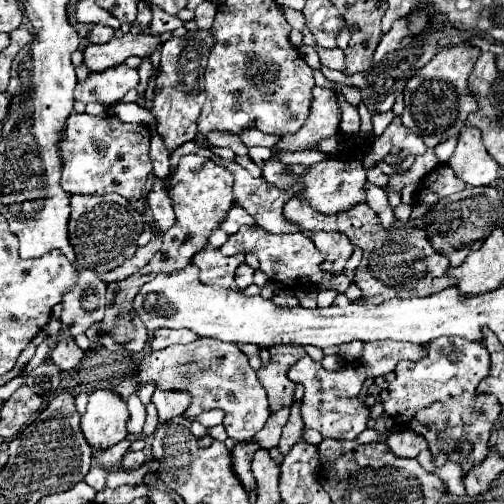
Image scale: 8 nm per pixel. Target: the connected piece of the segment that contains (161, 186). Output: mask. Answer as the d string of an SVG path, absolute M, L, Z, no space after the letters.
M163 178L153 180L153 188L147 194L147 204L149 204L149 210L153 214L153 222L157 224L157 228L161 232L169 230L173 226L173 222L175 222L175 214L173 214L169 188L167 188Z

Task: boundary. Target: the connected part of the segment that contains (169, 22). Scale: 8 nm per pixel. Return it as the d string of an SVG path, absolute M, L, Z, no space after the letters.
M153 7L152 21L149 32L152 34L162 34L168 31L173 31L179 27L184 26L184 22L175 16L171 16L159 8Z

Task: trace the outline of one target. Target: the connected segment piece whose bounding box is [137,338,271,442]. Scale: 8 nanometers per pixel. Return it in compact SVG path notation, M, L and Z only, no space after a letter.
M197 338L187 346L169 346L157 352L143 354L137 370L137 380L141 384L155 382L157 388L189 390L193 396L191 406L185 410L189 418L205 410L219 408L225 412L223 426L229 438L237 442L251 440L269 418L269 404L263 386L259 384L255 370L249 366L247 356L235 344L223 344L213 338Z

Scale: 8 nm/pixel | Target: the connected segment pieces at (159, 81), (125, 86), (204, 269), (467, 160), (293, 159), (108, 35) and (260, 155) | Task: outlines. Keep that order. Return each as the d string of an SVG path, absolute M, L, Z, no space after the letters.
M199 28L199 30L189 30L185 36L171 36L161 46L161 62L159 62L161 74L155 76L155 90L151 96L149 112L155 116L157 134L161 134L165 146L171 146L171 150L175 150L187 140L193 140L197 134L197 118L205 102L203 72L213 44L215 44L213 30Z
M125 62L119 66L111 66L103 72L95 72L89 76L89 80L77 84L75 88L75 100L79 102L99 102L105 106L111 106L119 102L131 88L135 88L139 82L137 70L129 68Z
M207 245L197 252L192 262L199 266L203 282L211 286L221 286L221 288L231 288L233 286L233 274L239 264L243 264L245 256L235 254L235 256L223 256L219 252L219 247Z
M465 126L459 134L457 148L447 162L455 174L469 186L487 186L499 178L499 164L489 156L481 142L481 130Z
M305 150L305 152L281 152L281 154L279 154L279 160L285 162L285 164L303 164L303 166L309 166L309 164L315 164L315 162L323 160L323 154L317 152L317 150Z
M97 24L93 26L93 30L89 32L89 42L95 42L95 44L103 44L103 42L109 42L111 38L115 36L115 30L111 26L103 26L103 24Z
M251 148L249 150L249 158L257 164L257 166L263 166L267 158L271 158L271 148Z

